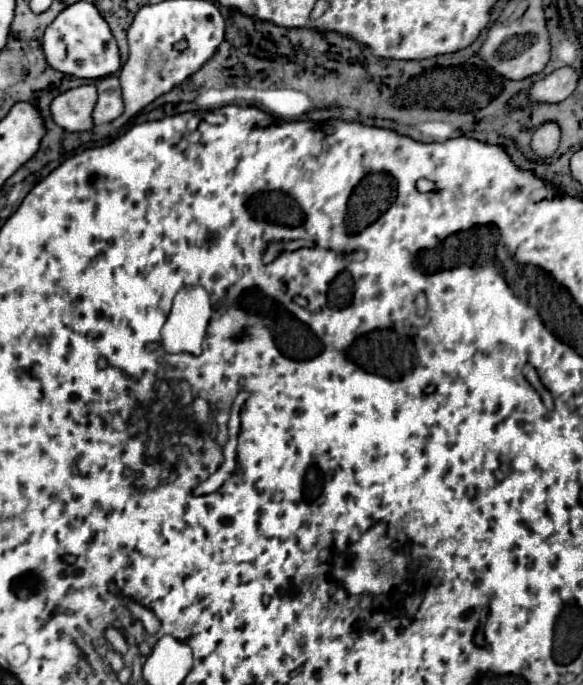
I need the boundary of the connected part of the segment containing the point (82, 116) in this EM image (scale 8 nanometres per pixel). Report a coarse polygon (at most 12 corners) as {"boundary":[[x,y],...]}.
{"boundary":[[82,85],[50,103],[56,125],[90,131],[96,87]]}

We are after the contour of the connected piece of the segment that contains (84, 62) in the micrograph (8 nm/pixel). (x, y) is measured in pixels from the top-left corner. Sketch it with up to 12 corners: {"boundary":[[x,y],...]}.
{"boundary":[[80,1],[46,29],[56,71],[102,79],[120,55],[98,9]]}

